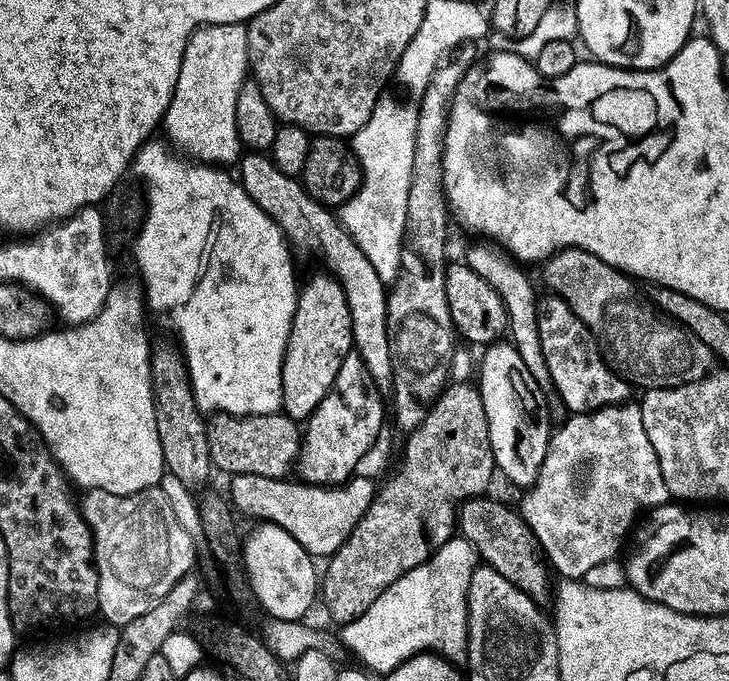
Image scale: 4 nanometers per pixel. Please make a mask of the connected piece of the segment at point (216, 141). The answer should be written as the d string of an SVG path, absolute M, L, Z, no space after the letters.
M245 23L220 24L202 28L187 44L178 86L175 88L170 110L167 111L162 125L164 131L166 130L169 138L172 139L173 145L171 144L171 147L177 153L183 154L204 166L228 166L224 164L239 165L241 163L242 145L237 130L237 110L242 86L250 74L248 48L249 34Z

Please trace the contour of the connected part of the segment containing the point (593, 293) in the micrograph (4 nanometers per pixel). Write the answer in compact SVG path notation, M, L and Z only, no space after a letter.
M567 248L564 252L557 252L543 268L544 280L552 287L549 289L555 295L561 296L576 311L577 318L582 320L596 337L609 365L627 380L629 385L636 387L637 384L640 390L679 388L681 384L696 384L713 371L712 351L684 325L677 324L675 320L651 307L648 309L636 293L637 285L633 277L611 268L606 262L602 262L602 258L581 248Z

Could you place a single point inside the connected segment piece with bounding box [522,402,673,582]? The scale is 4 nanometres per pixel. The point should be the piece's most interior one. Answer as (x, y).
(575, 534)

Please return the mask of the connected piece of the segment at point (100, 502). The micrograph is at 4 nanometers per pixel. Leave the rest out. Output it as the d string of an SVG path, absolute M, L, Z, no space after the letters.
M161 487L147 488L133 496L115 496L109 492L89 491L83 497L82 511L96 540L96 569L100 575L100 612L109 625L124 629L141 613L152 612L155 607L184 578L194 572L198 545L178 522L170 500Z

